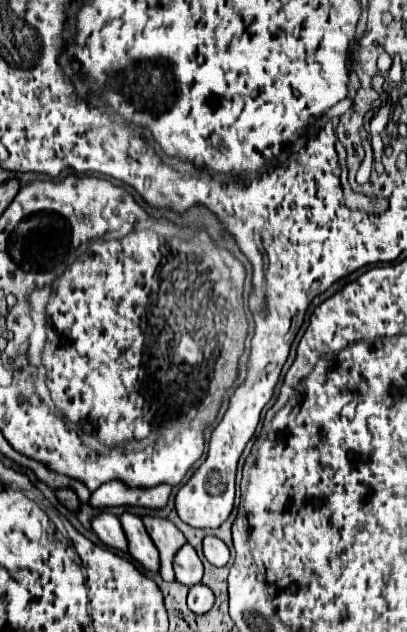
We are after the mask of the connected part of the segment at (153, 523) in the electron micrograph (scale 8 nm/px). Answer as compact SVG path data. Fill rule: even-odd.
M142 516L142 522L160 552L160 576L172 582L174 580L172 558L178 552L178 548L186 542L186 538L170 520L164 520L158 516Z

